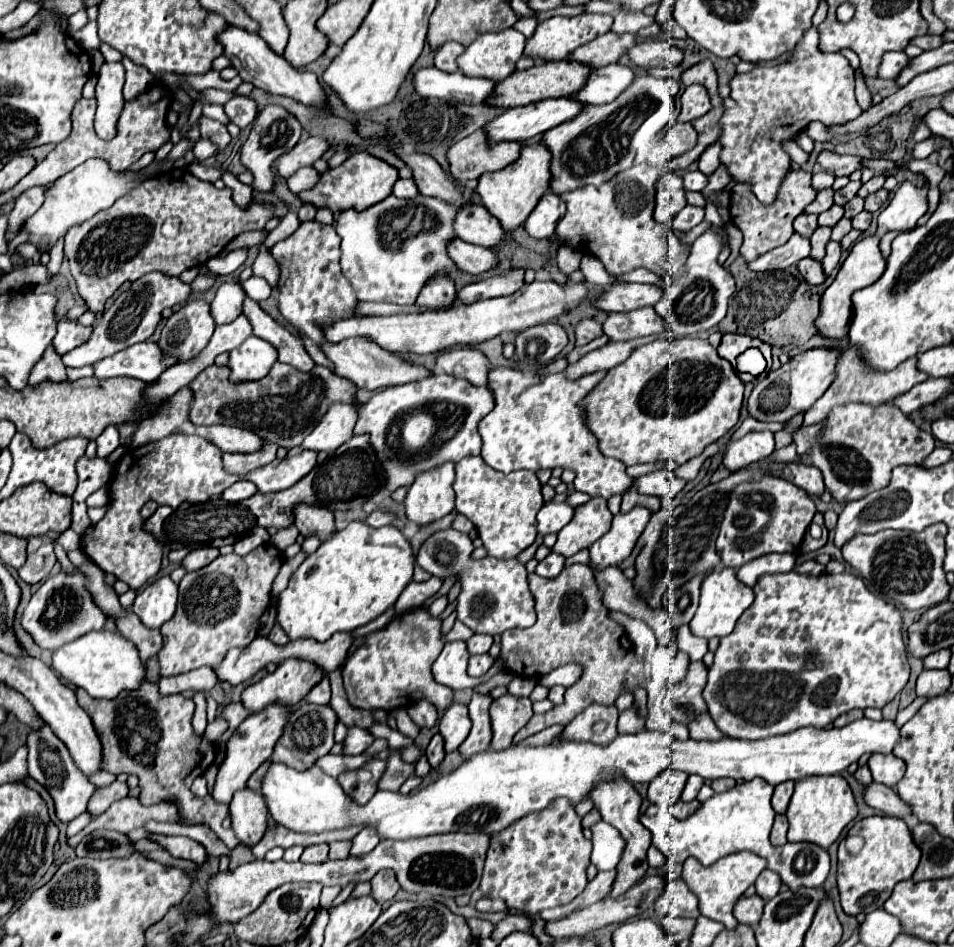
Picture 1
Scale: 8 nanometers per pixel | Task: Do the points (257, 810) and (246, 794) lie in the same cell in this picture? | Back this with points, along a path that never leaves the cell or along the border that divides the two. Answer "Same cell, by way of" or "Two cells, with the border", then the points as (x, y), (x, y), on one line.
Same cell, by way of (251, 802)

